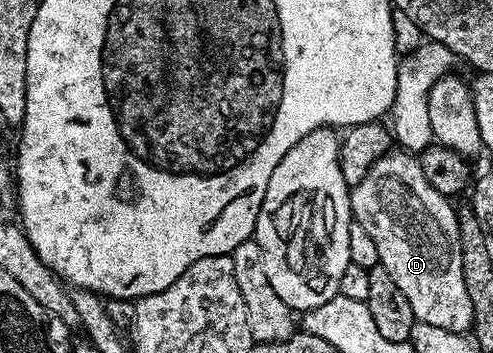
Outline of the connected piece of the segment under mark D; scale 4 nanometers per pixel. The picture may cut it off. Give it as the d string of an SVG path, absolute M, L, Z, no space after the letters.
M403 149L389 150L362 177L360 183L351 188L352 217L370 233L370 241L378 245L379 266L394 277L394 285L402 289L410 309L414 309L416 322L434 325L447 331L467 332L472 326L474 308L462 275L462 245L459 243L457 208L451 207L450 199L438 193L422 173L422 165L415 154Z

